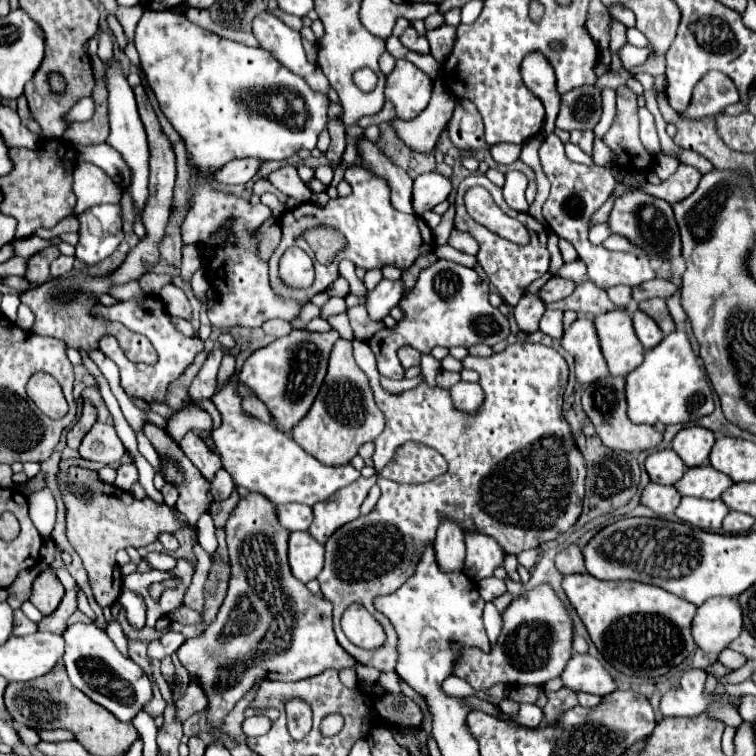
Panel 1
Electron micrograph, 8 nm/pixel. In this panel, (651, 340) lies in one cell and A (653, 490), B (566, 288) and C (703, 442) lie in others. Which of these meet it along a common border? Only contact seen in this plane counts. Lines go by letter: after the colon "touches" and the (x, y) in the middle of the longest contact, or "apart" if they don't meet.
A: apart
B: apart
C: apart

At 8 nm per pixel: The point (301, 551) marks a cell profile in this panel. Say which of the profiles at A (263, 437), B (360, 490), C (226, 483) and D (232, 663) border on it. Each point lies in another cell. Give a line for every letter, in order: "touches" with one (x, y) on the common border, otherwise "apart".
A: apart
B: touches (315, 538)
C: apart
D: touches (289, 562)

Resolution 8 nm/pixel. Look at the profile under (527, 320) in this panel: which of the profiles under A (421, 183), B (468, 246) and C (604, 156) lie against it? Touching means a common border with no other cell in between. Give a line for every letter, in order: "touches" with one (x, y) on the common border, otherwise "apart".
A: apart
B: apart
C: apart

